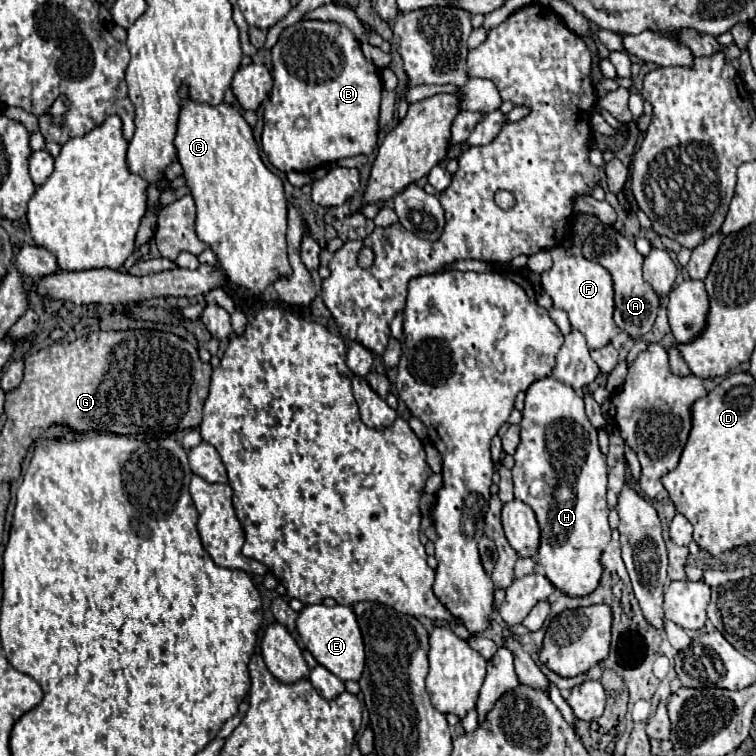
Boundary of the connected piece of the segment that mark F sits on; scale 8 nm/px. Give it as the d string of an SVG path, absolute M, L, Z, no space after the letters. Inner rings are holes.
M553 248L553 268L541 274L541 286L551 296L553 306L567 312L573 328L583 332L587 346L601 348L619 332L613 324L613 282L611 274L599 264L583 256L567 256L563 248Z

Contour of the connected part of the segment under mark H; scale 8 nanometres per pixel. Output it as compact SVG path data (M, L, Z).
M553 376L537 380L527 390L521 428L521 444L515 452L513 466L513 482L515 482L515 498L523 500L537 514L537 522L541 526L541 546L537 552L537 564L543 566L545 576L555 584L555 588L567 592L569 596L585 596L593 592L599 584L599 576L603 572L599 564L599 556L603 548L611 540L611 528L607 524L607 460L599 450L597 428L589 422L583 398L575 394L575 390Z

